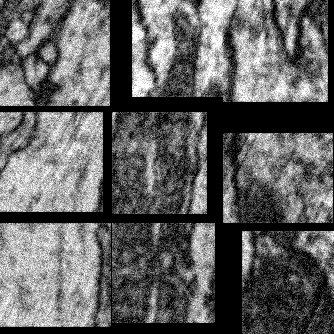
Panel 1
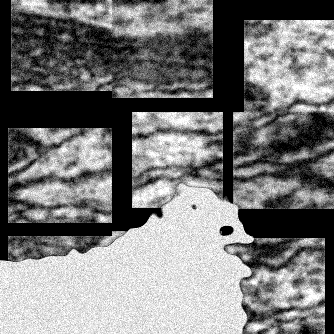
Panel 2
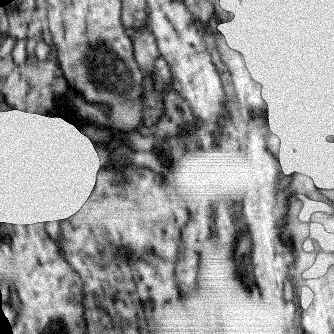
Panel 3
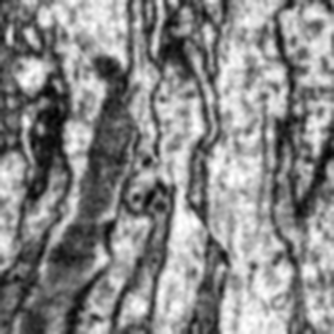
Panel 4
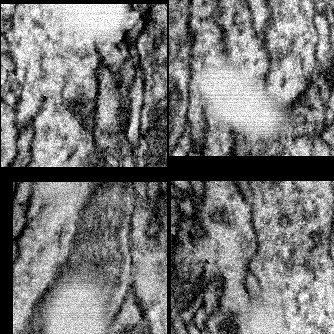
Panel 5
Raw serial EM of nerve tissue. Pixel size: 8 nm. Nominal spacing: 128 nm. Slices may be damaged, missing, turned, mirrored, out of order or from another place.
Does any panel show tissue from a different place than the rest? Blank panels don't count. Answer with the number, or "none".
none

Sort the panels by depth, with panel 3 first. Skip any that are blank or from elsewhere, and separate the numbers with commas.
3, 4, 2, 5, 1

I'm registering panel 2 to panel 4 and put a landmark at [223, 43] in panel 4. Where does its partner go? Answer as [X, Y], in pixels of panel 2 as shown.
[302, 168]

